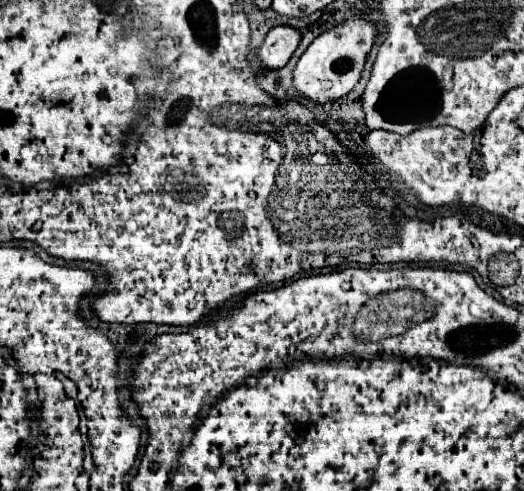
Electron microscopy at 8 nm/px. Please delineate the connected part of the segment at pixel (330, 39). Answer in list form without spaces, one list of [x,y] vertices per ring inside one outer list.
[[[349,18],[345,22],[341,22],[335,30],[329,30],[325,34],[321,34],[319,38],[315,38],[309,48],[303,52],[303,56],[299,58],[295,70],[293,70],[293,86],[295,90],[323,106],[329,108],[333,102],[337,102],[341,96],[349,94],[353,90],[353,86],[359,82],[363,64],[365,64],[365,56],[373,46],[377,28],[363,20],[363,18]]]

